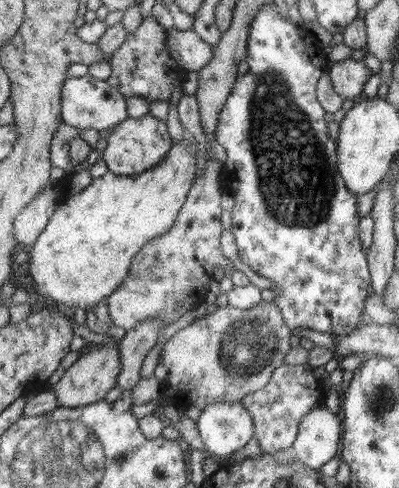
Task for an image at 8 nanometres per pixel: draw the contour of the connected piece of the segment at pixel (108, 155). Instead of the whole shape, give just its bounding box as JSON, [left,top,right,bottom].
[102,115,172,175]

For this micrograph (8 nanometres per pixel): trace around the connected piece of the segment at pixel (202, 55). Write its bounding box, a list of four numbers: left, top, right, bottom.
[167,27,215,72]

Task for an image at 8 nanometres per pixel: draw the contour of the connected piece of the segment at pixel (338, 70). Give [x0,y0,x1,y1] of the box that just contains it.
[328,58,371,100]

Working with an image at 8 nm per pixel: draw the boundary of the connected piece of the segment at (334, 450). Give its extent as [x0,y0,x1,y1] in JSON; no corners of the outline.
[291,405,342,471]

